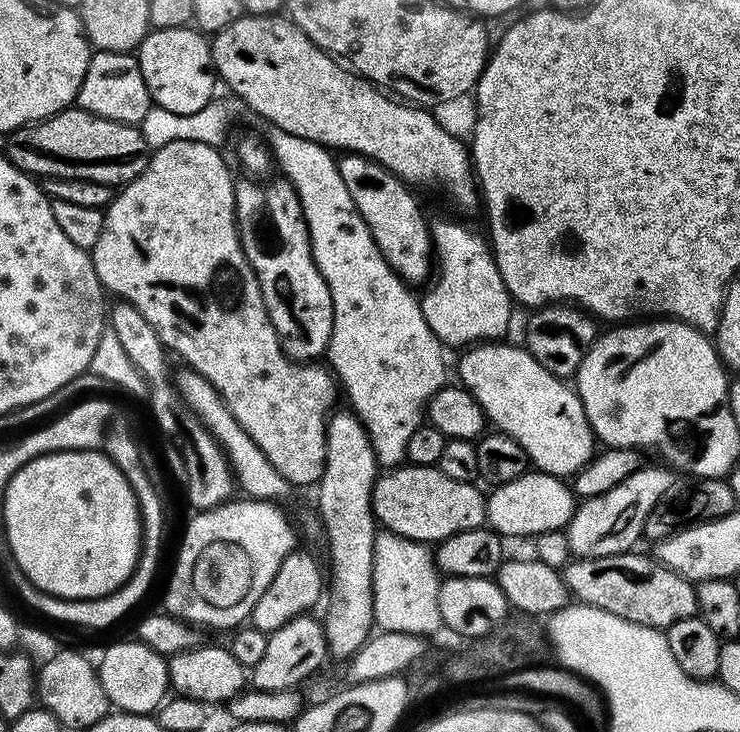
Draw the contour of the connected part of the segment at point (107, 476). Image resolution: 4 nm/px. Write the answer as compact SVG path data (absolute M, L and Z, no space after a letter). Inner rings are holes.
M100 450L90 452L51 452L49 456L40 456L37 460L25 462L14 474L14 478L8 484L6 494L2 497L4 504L3 532L8 535L8 545L12 551L12 557L28 577L30 583L38 586L42 591L49 592L52 596L58 596L62 600L96 600L99 596L109 596L115 588L120 588L132 577L136 571L136 559L140 557L140 507L136 505L134 490L130 490L130 482L114 466L111 458Z

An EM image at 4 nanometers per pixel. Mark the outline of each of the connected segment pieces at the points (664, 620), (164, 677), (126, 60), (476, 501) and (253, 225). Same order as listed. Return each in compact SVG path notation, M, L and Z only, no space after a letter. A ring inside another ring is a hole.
M639 551L623 552L617 556L603 556L602 558L573 559L564 565L562 575L566 586L573 597L581 604L588 604L592 608L601 608L618 618L626 618L626 622L641 624L647 628L668 629L674 622L682 618L697 615L696 585L693 581L682 578L674 570L651 555L639 556Z
M139 639L120 640L112 644L98 659L98 671L102 690L106 690L106 698L113 709L121 712L132 712L135 716L147 716L155 713L160 705L164 703L170 692L168 682L168 660L150 650L150 646L141 644Z
M100 50L89 57L86 78L76 102L79 107L108 120L135 124L139 124L152 107L140 64L133 55L120 50Z
M417 464L396 466L377 479L372 488L372 514L387 531L398 534L402 538L418 540L429 546L450 538L459 532L481 527L486 520L486 496L479 492L476 484L454 482L454 478L446 478L439 467L423 468Z
M249 177L242 178L234 182L241 244L258 278L270 322L277 334L281 334L284 353L291 360L306 362L315 359L319 352L321 355L328 349L334 322L334 302L325 279L313 261L312 241L300 199L291 181L286 178L279 178L274 186L266 188L258 186L259 183ZM270 215L278 234L279 248L267 254L261 248L258 233L262 230L263 220Z

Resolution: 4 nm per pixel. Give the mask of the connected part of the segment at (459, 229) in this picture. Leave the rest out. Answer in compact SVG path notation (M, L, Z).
M434 220L430 227L438 274L436 281L435 276L431 281L432 289L418 300L430 330L434 330L441 344L453 344L460 349L504 338L514 301L498 270L489 241L454 220Z

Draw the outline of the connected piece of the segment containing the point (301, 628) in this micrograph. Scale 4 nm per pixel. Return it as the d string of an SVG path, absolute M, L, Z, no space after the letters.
M312 614L299 616L290 622L286 622L286 626L282 626L278 630L268 633L266 651L262 653L262 659L250 670L250 684L255 691L277 692L278 690L286 690L287 688L299 689L301 687L300 683L303 680L310 679L323 666L324 659L329 659L330 653L323 623L317 617L315 620L314 617L315 615Z

